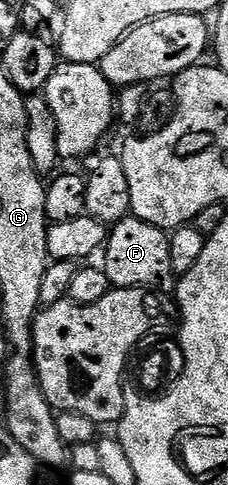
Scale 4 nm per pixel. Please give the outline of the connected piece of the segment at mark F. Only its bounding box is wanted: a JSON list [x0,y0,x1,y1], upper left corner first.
[104,217,176,293]

